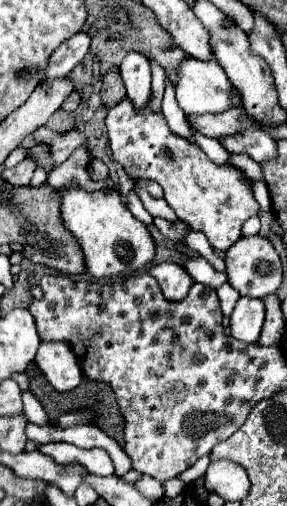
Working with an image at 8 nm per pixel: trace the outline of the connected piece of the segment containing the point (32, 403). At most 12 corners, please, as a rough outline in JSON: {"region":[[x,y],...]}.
{"region":[[22,392],[23,411],[29,422],[48,423],[40,401],[30,392]]}

